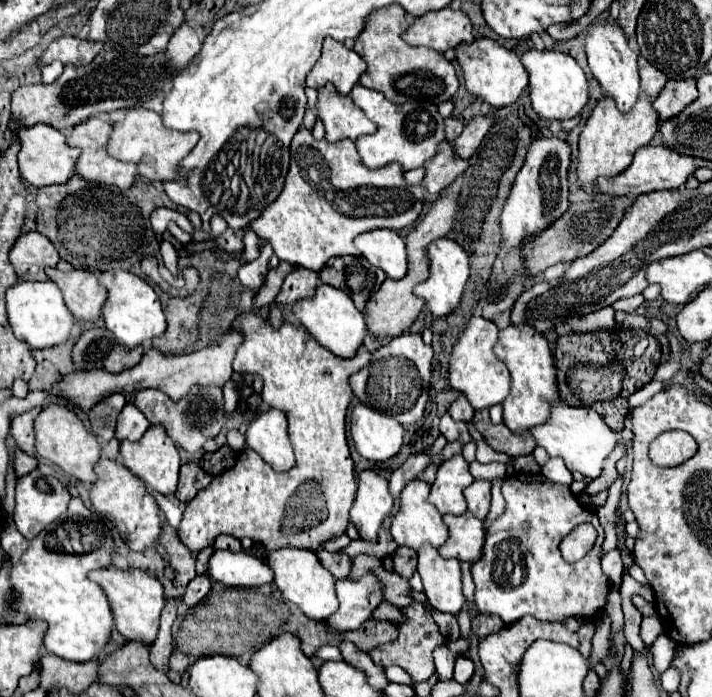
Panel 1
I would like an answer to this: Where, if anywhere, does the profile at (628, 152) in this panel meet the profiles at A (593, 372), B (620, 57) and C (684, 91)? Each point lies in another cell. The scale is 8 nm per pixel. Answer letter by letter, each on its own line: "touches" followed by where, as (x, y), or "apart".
A: apart
B: touches (618, 108)
C: touches (655, 110)

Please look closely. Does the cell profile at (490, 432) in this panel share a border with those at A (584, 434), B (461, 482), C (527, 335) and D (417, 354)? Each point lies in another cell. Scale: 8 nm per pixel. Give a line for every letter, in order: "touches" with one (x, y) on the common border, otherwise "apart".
A: touches (533, 438)
B: apart
C: touches (513, 431)
D: apart

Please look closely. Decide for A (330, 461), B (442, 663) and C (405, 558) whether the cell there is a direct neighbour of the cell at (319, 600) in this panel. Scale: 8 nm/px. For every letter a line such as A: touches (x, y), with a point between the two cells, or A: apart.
A: touches (293, 547)
B: apart
C: apart

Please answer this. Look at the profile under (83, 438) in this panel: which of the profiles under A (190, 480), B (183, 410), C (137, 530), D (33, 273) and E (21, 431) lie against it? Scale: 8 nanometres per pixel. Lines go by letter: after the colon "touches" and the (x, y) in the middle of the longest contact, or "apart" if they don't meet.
A: apart
B: apart
C: touches (94, 470)
D: apart
E: touches (34, 431)

